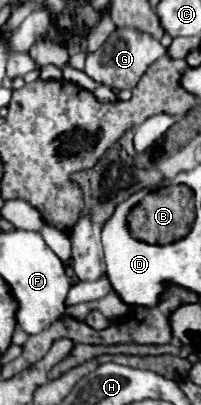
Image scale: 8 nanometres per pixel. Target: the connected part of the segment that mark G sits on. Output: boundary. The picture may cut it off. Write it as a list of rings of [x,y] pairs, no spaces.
[[[116,29],[106,41],[104,45],[100,45],[96,51],[86,53],[86,67],[84,71],[100,85],[108,85],[114,91],[122,91],[122,89],[132,89],[140,77],[144,75],[144,71],[158,59],[166,55],[166,47],[160,45],[160,41],[156,41],[154,37],[150,37],[148,33],[140,33],[136,29]]]

